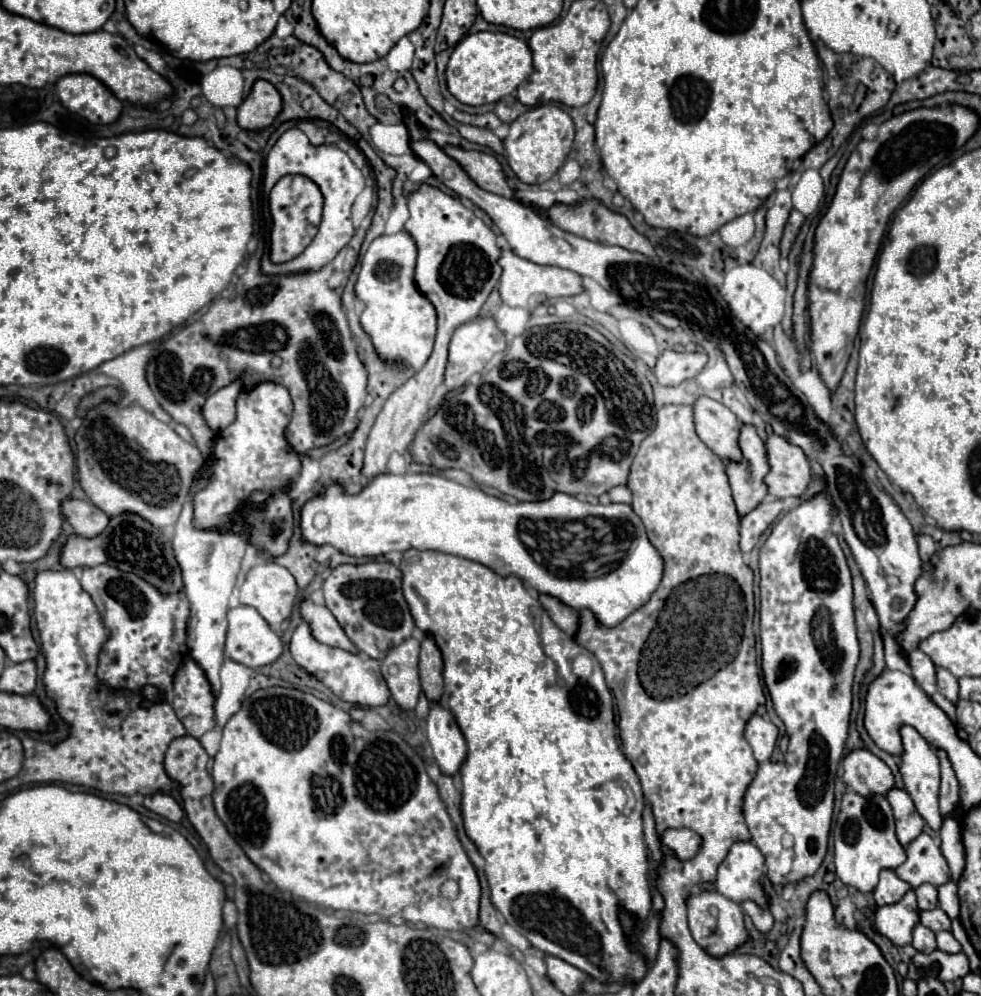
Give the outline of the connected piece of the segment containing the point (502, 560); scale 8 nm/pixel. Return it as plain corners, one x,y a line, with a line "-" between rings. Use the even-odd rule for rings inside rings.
379,474
359,494
349,494
339,482
331,482
323,492
303,504
299,528
301,542
333,546
355,558
379,558
395,550
405,552
417,548
475,560
489,566
499,576
519,576
537,592
551,594
575,610
593,610
597,620
609,628
617,626
623,618
643,606
657,590
663,576
663,560
649,542
641,518
629,504
593,506
569,494
555,494
547,502
507,504
505,500
487,496
477,488
467,488
435,474
-
593,518
599,518
599,522
603,520
607,530
593,526

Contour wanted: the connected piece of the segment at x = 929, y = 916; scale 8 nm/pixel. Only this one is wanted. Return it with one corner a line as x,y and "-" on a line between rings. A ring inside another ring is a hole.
935,908
935,910
923,910
919,914
919,922
923,926
927,926
929,930
933,932
939,932
939,930
949,930
951,928
951,920
947,914
943,914
943,910

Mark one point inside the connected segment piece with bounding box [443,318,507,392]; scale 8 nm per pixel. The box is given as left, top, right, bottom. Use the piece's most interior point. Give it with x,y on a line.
473,344

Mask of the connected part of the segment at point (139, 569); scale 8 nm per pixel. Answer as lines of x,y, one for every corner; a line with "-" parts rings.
123,512
117,516
111,516
109,526
95,538
85,538
79,534
67,536
59,562
67,570
75,568
93,568
99,564
109,564
113,568
119,568
121,572
131,572
149,582
153,588
157,588
163,596
169,594
179,594
183,592
183,578
181,578
181,568
177,564
175,552
171,542
165,538
165,534
155,528
151,522
141,518
139,514
133,512

